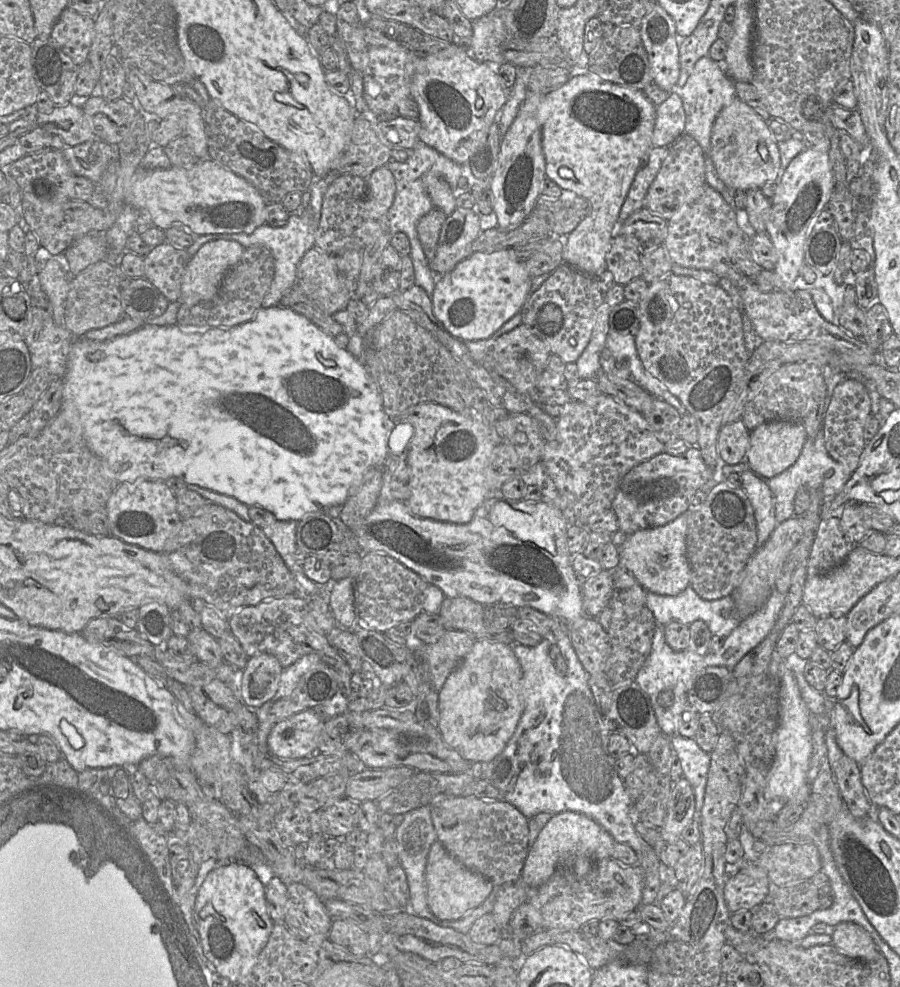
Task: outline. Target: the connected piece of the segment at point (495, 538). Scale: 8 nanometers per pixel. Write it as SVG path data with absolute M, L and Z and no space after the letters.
M495 493L488 497L476 510L472 520L466 524L456 524L451 522L437 521L429 518L422 518L415 515L409 508L406 501L393 500L390 502L378 503L374 510L372 510L356 527L351 529L358 540L361 552L377 552L386 554L395 560L399 561L407 568L416 572L428 584L433 584L439 587L446 597L464 596L482 605L501 603L506 607L523 607L530 606L543 612L547 615L558 616L568 623L568 634L570 636L570 625L576 622L579 618L585 616L581 584L582 581L577 577L572 566L572 555L569 552L567 542L567 529L569 522L566 516L555 506L545 501L527 502L520 500L508 500L499 493Z

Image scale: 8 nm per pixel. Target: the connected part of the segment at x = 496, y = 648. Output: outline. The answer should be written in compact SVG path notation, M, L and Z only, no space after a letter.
M476 639L471 651L448 676L439 693L438 729L447 745L470 763L489 763L506 747L524 711L523 672L513 644Z

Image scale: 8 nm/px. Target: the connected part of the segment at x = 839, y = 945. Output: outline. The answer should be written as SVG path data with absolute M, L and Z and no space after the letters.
M843 922L834 927L832 945L851 959L877 958L882 955L869 933L853 922Z

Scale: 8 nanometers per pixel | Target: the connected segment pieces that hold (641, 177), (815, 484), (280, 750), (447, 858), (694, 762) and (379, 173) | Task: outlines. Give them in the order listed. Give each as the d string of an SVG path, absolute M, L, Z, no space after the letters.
M652 147L648 153L646 163L636 172L627 196L621 207L617 220L617 227L632 213L644 207L647 191L655 179L663 160L668 152L668 147Z
M821 428L816 436L807 438L799 458L792 466L775 477L761 479L766 481L773 493L776 521L782 523L794 516L795 496L800 487L811 487L821 491L824 497L833 497L841 492L852 473L829 455Z
M307 710L278 722L268 735L269 753L283 759L307 758L318 753L324 720L316 710Z
M438 840L430 848L426 877L429 907L441 920L457 920L463 917L482 904L495 888L490 880L457 861Z
M675 734L670 739L673 750L681 762L683 777L688 780L695 795L694 821L700 823L710 767L710 754L704 752L693 738L685 738Z
M381 166L370 174L366 182L370 216L374 219L384 219L395 197L394 176L387 166Z

